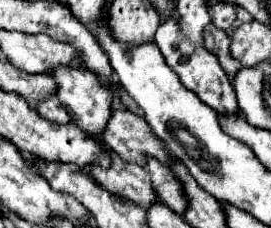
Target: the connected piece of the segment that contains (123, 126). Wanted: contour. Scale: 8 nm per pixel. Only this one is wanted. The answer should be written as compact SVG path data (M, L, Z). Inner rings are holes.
M113 109L105 131L101 133L103 143L127 161L145 165L145 157L155 157L167 163L169 151L151 133L147 121L127 109Z

